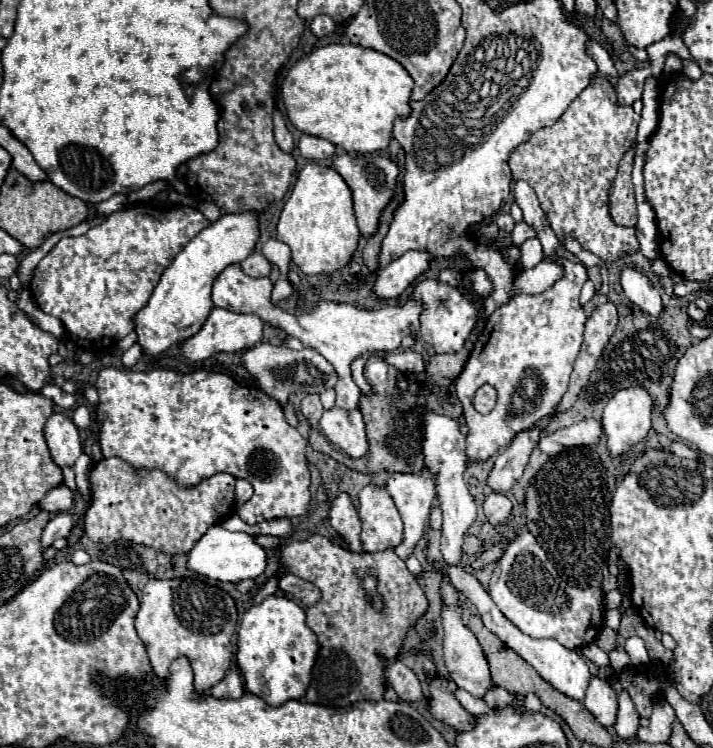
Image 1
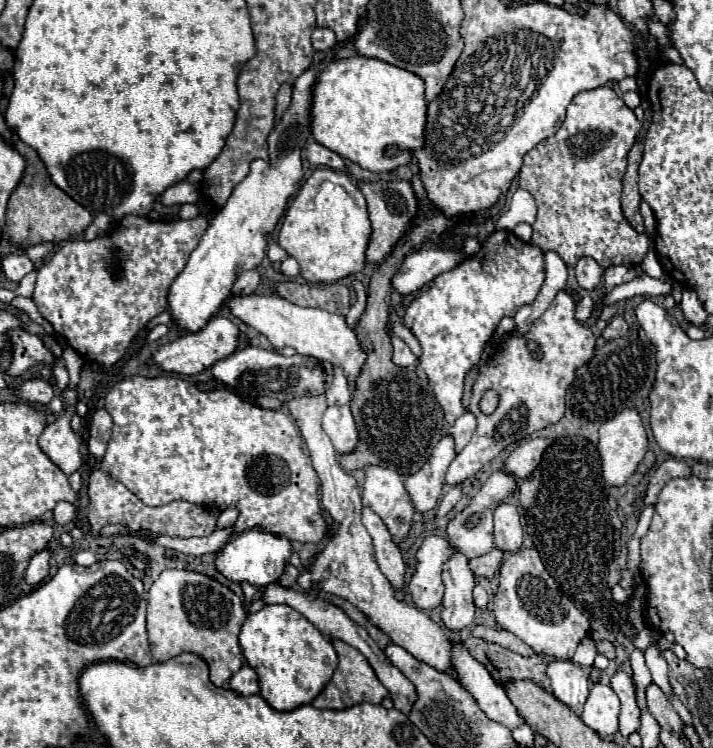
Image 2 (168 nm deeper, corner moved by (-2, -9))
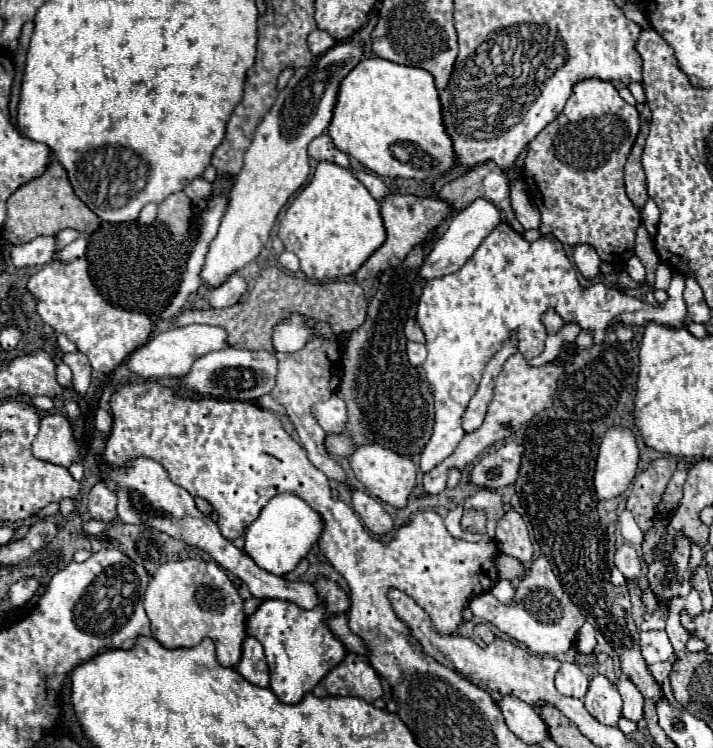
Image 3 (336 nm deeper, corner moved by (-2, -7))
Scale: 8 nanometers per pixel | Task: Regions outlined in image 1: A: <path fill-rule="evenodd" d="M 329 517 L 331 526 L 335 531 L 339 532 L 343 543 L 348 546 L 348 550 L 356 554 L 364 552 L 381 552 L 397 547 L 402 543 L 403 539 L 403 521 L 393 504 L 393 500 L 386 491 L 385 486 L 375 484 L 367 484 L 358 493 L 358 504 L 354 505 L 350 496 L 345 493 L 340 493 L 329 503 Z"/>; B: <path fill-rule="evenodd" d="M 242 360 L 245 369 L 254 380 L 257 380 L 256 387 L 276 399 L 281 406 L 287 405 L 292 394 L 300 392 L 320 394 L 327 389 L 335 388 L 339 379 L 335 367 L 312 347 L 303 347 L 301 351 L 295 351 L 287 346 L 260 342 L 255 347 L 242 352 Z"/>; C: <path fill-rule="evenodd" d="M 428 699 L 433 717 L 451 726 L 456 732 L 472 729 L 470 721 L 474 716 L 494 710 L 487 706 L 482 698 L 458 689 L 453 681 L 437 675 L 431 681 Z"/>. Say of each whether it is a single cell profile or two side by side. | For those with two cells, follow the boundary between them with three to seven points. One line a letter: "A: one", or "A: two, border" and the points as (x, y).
A: two, border (357, 505), (357, 515), (361, 521), (361, 530), (358, 537), (364, 551)
B: one
C: two, border (457, 688), (453, 692), (454, 696), (467, 711), (474, 715)

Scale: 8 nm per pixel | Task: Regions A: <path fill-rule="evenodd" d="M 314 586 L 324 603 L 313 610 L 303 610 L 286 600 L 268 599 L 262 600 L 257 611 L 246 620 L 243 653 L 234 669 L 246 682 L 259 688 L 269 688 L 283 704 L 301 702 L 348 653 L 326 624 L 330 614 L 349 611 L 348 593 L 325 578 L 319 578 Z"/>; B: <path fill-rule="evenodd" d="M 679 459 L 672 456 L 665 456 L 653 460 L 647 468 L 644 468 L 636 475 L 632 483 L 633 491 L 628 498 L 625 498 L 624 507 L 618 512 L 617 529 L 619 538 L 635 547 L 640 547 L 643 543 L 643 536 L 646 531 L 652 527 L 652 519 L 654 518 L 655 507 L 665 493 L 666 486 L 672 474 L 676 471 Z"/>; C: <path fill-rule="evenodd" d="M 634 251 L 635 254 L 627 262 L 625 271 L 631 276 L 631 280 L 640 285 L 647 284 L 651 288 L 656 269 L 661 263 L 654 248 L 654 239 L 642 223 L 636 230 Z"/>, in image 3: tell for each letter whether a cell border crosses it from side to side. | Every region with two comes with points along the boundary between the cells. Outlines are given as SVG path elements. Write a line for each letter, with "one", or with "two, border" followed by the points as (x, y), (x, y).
A: two, border (246, 635), (254, 637), (262, 646), (268, 668), (269, 687)
B: two, border (624, 506), (638, 527), (644, 532)
C: two, border (634, 254), (644, 267), (646, 283)

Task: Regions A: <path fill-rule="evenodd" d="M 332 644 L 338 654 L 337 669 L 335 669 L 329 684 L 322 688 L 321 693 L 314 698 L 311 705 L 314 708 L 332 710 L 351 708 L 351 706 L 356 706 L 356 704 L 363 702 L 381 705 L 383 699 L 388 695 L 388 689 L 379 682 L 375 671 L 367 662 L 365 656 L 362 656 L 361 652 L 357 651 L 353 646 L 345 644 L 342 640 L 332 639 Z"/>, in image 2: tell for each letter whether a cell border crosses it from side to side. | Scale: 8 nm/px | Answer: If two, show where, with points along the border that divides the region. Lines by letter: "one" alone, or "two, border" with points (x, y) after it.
A: one

